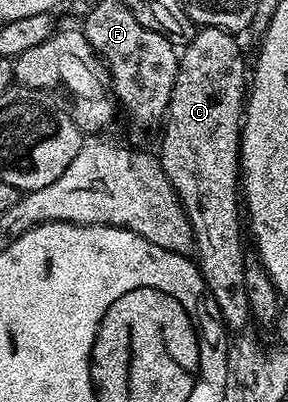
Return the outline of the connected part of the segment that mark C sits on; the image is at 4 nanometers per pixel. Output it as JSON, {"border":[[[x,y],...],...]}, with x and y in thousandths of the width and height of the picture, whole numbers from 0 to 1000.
{"border":[[[701,67],[677,80],[670,97],[642,104],[625,132],[590,261],[569,294],[576,333],[563,341],[556,398],[569,435],[583,435],[660,547],[674,577],[674,619],[688,629],[681,657],[764,774],[771,803],[788,821],[840,823],[875,799],[861,724],[847,714],[854,619],[840,609],[847,560],[833,547],[833,333],[847,254],[861,239],[861,152],[840,144],[840,122],[813,92],[823,90],[809,80],[778,72]]]}

